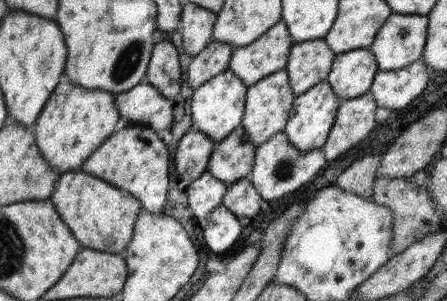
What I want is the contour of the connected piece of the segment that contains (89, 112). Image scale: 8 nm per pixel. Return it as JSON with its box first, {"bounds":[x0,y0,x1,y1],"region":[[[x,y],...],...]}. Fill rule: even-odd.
{"bounds":[32,80,119,174],"region":[[[62,80],[41,110],[32,132],[45,161],[62,174],[80,171],[83,162],[115,131],[119,119],[115,93],[85,89],[76,83]]]}

